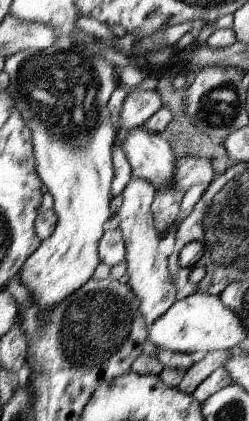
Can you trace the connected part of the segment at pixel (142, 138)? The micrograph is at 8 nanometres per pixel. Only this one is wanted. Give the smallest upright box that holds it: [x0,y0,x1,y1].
[122,126,176,197]

